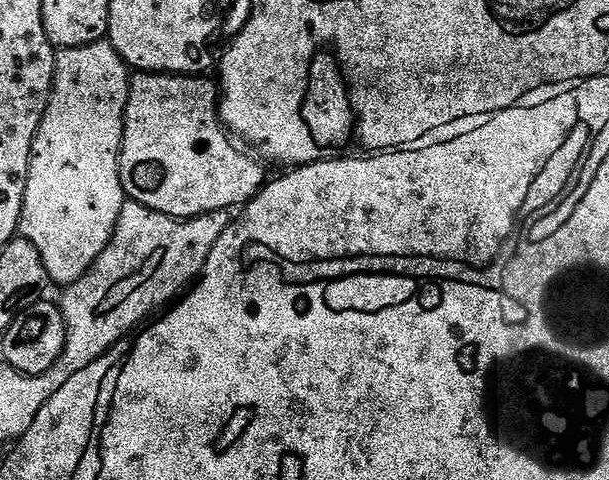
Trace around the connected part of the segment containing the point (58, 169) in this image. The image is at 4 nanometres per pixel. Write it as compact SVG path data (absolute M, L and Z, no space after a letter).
M109 41L57 52L54 88L50 90L50 100L32 145L24 205L18 222L18 235L36 245L36 253L44 261L46 278L51 284L69 285L88 273L100 253L104 253L116 221L120 221L120 209L128 202L120 181L120 149L131 78L131 68Z

